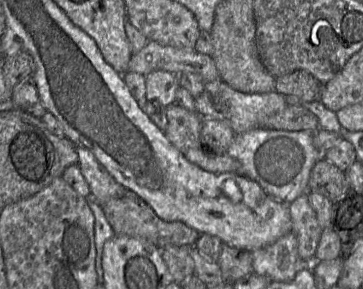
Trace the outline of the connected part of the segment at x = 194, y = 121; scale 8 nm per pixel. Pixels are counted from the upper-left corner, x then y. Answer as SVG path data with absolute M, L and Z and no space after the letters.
M178 104L166 108L166 138L185 155L192 149L201 148L200 135L203 118L197 112L191 112Z

